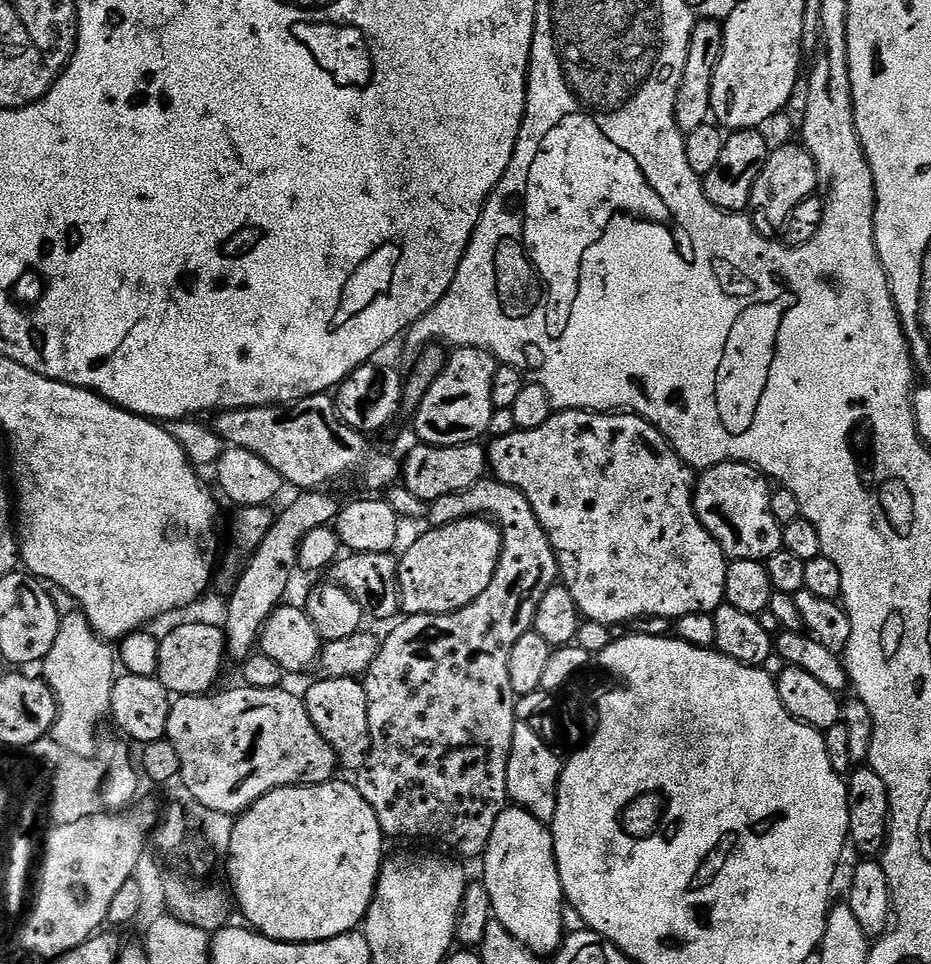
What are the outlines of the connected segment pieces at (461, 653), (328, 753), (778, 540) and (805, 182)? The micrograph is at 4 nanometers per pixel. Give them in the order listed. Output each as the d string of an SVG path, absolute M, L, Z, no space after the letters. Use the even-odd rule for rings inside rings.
M495 478L479 480L477 484L466 490L458 490L454 494L442 494L442 498L431 501L428 505L426 520L429 525L439 526L464 520L468 516L482 516L498 525L502 538L500 564L494 570L494 578L490 578L490 586L486 586L486 590L482 590L482 594L478 594L478 598L474 598L474 602L470 602L470 606L457 612L447 612L444 616L405 615L395 625L397 628L388 637L386 635L383 637L378 650L378 658L374 658L370 670L362 680L366 690L368 713L370 714L370 750L364 767L360 769L354 783L362 794L362 798L366 798L366 802L370 802L385 837L417 836L420 840L437 840L438 843L453 848L457 852L457 854L455 853L457 857L476 856L476 858L480 858L483 857L486 846L490 842L490 833L494 831L494 822L498 822L498 814L502 814L502 810L509 807L510 804L506 770L510 758L510 746L514 742L514 726L518 723L515 716L517 694L510 686L510 650L514 650L514 642L518 642L518 638L522 638L522 634L533 631L532 623L534 622L534 614L538 614L538 602L542 602L546 590L550 590L552 585L557 583L558 569L554 550L534 514L530 502L526 502L526 498L521 494L519 488L503 484L501 480Z
M244 685L232 688L229 692L217 691L215 694L205 694L202 696L182 696L175 701L170 710L168 719L167 740L174 746L180 759L180 782L183 782L187 792L197 801L201 808L209 808L214 811L221 811L222 814L237 817L241 812L247 810L251 804L258 802L266 794L270 794L275 788L294 788L305 784L326 784L333 779L338 772L338 761L330 745L318 734L318 730L312 722L306 710L303 699L299 695L287 692L287 687L281 686L270 690L258 690Z
M715 464L712 468L703 469L696 481L696 491L692 501L696 506L696 513L704 529L720 544L729 561L733 560L763 560L767 562L772 555L781 551L784 534L782 525L774 518L770 510L772 492L768 488L769 481L763 472L753 468L750 464Z
M791 142L769 151L766 166L762 166L762 174L758 174L758 182L754 182L750 205L752 225L766 237L779 237L786 218L794 210L794 206L798 206L798 202L813 195L817 191L816 183L821 183L821 180L814 158L803 143Z

